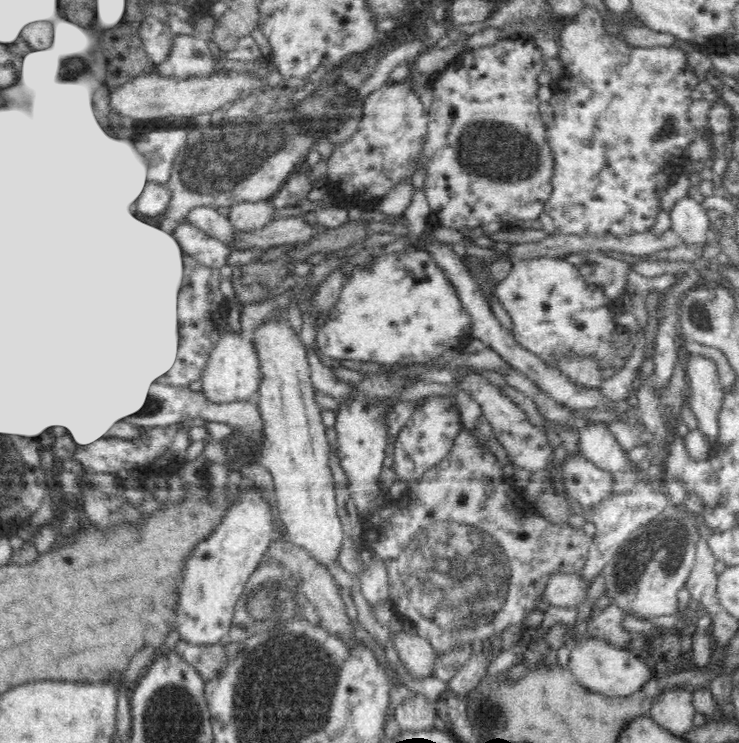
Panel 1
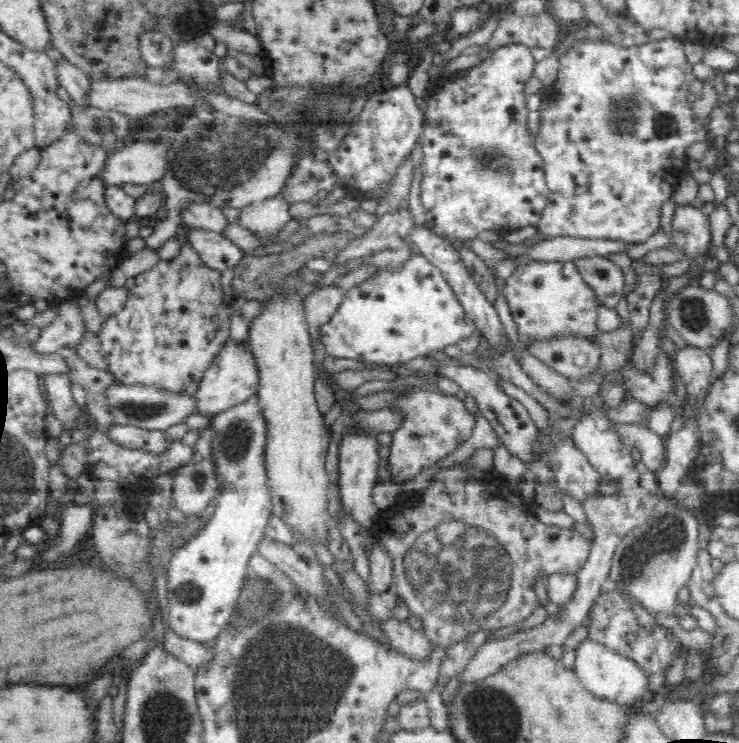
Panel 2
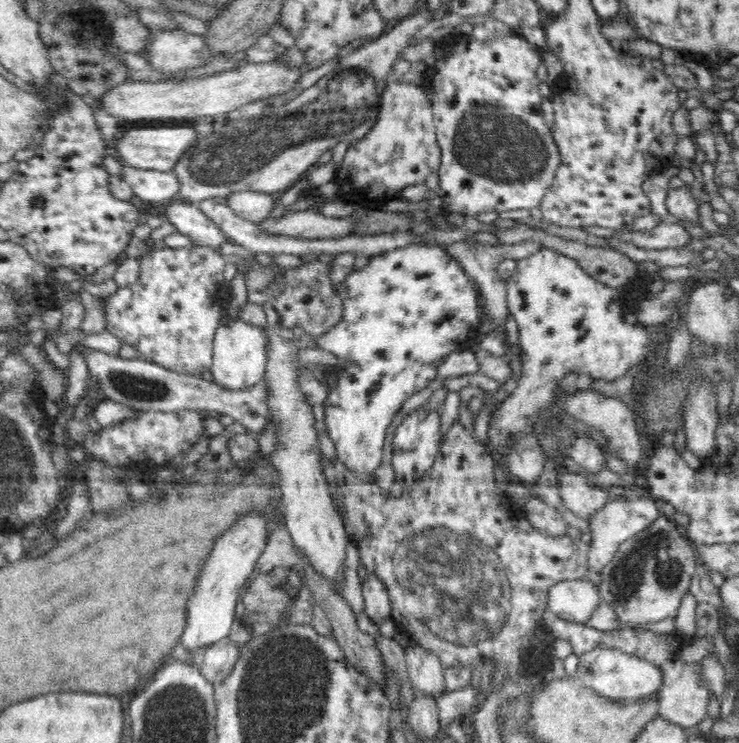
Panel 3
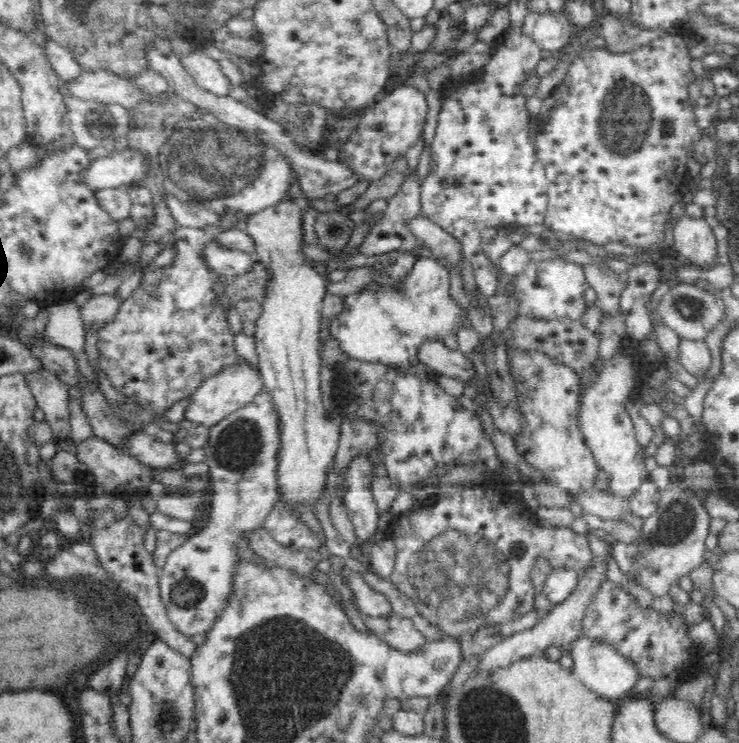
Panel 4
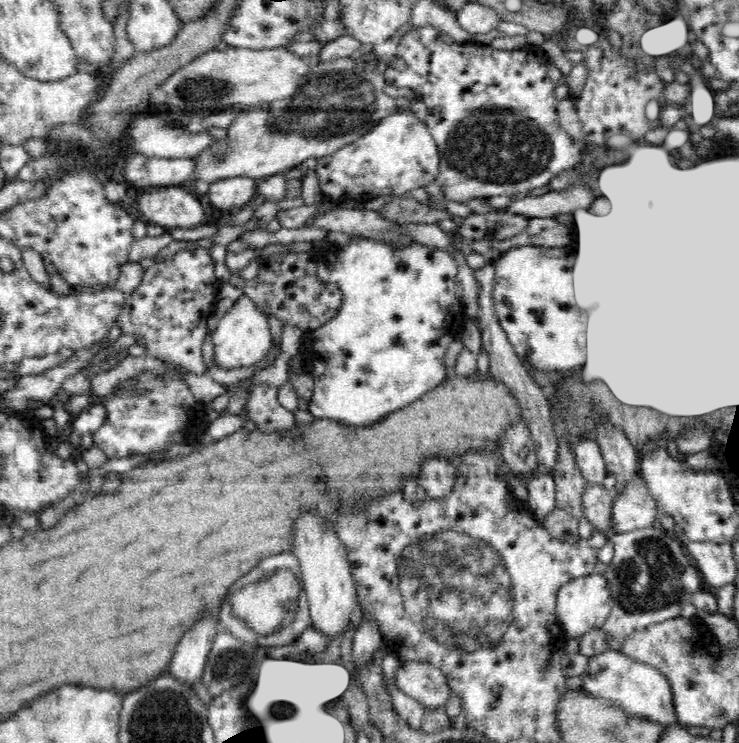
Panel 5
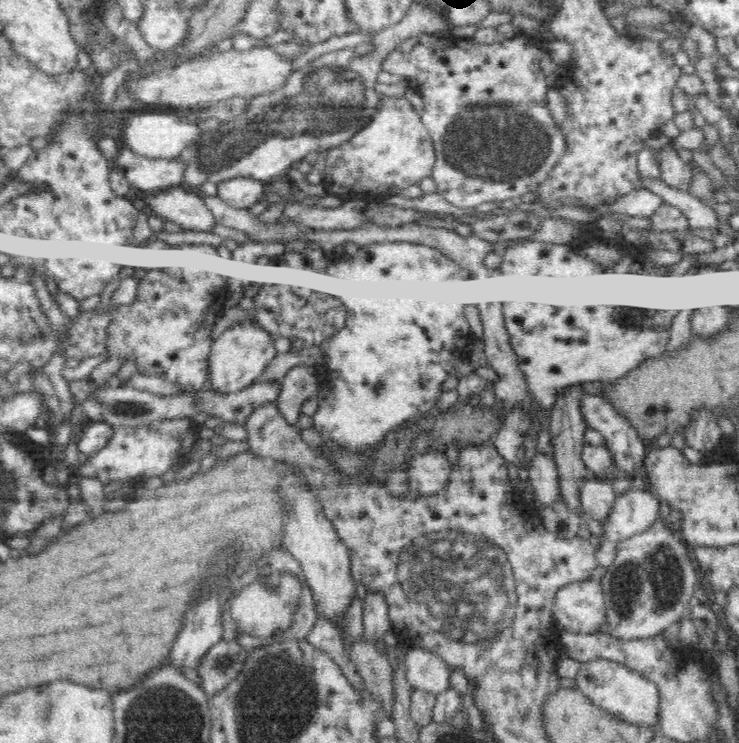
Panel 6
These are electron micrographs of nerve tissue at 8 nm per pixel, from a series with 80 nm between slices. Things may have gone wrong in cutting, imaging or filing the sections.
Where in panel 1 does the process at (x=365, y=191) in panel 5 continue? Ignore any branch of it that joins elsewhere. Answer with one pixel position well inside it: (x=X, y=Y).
(x=390, y=137)

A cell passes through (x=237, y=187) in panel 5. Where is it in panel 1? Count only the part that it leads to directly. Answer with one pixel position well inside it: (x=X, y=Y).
(x=248, y=217)

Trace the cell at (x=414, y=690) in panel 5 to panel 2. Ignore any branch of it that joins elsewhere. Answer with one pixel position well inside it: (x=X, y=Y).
(x=415, y=644)

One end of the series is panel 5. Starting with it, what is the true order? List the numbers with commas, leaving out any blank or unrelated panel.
5, 6, 3, 1, 2, 4

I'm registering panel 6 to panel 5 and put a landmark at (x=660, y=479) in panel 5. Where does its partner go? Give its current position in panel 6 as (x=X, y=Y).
(x=668, y=482)

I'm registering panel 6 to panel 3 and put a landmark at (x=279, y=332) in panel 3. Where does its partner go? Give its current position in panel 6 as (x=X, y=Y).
(x=279, y=337)

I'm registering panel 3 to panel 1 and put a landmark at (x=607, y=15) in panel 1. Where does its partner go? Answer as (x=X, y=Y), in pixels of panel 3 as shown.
(x=597, y=19)

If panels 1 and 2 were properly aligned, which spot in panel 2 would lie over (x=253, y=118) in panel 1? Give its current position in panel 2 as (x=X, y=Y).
(x=253, y=117)

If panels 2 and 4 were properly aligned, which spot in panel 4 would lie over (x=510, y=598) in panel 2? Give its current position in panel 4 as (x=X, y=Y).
(x=512, y=601)

